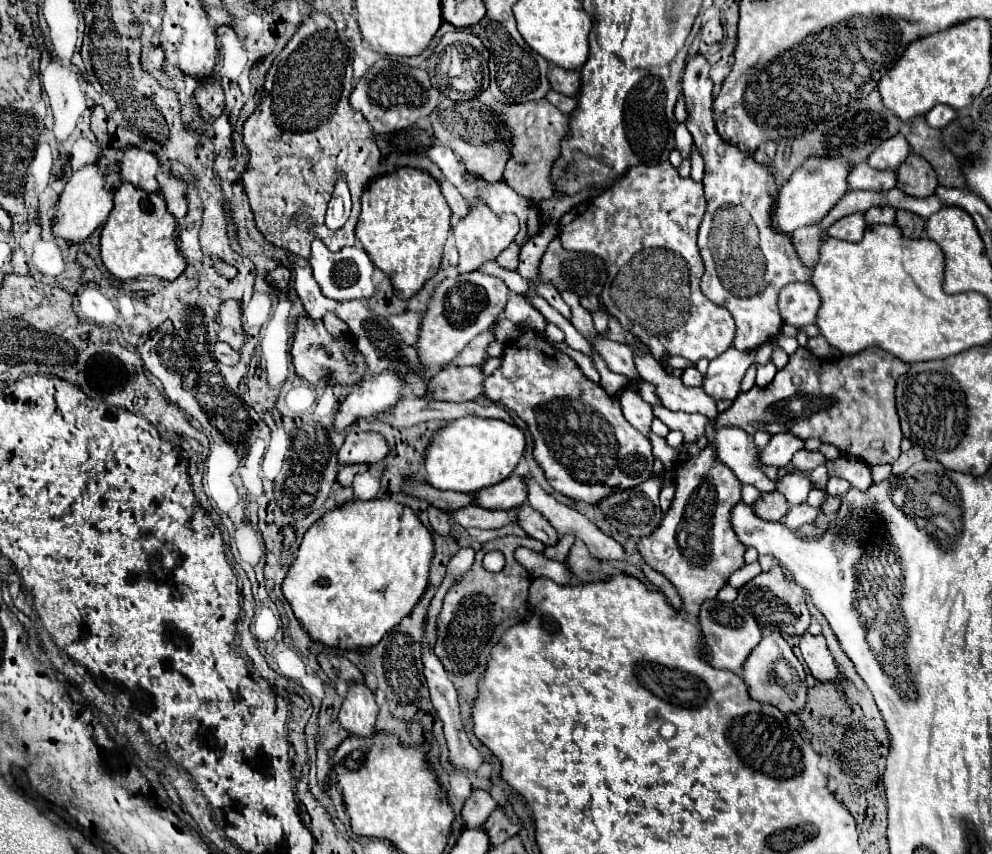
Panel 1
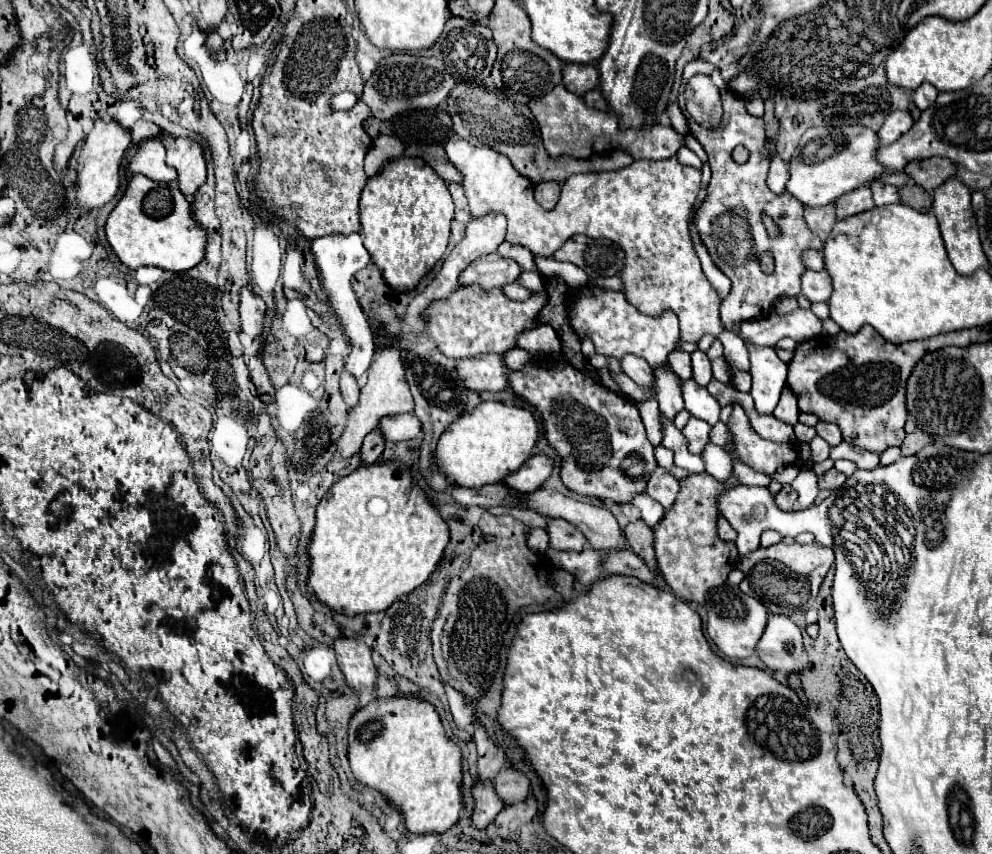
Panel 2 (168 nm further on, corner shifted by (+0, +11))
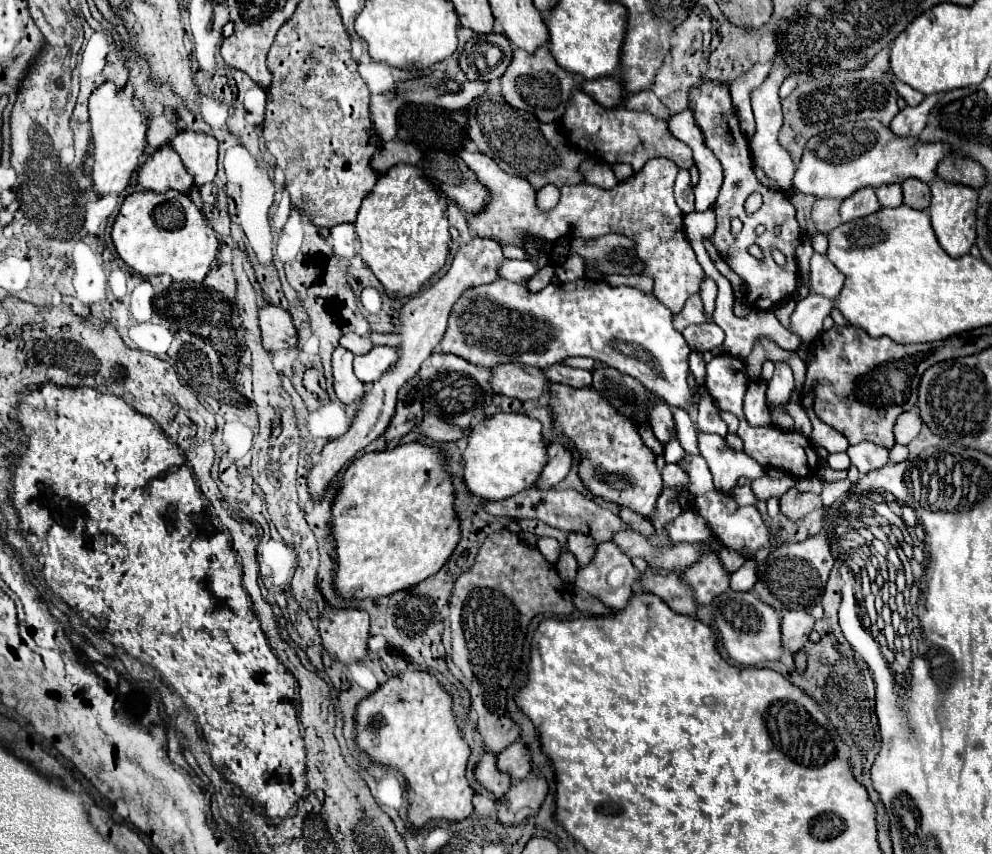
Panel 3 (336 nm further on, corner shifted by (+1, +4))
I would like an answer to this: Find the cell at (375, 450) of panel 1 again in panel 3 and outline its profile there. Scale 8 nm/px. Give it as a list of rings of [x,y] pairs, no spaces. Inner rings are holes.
[[[426,415],[420,423],[420,433],[424,433],[430,441],[442,443],[442,441],[462,441],[468,437],[468,431],[462,431],[446,421],[440,421],[438,417]]]

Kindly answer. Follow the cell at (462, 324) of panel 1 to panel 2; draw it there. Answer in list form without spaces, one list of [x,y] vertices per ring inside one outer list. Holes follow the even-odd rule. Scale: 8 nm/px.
[[[487,254],[471,262],[459,274],[459,288],[467,288],[477,284],[481,290],[491,290],[493,286],[513,284],[521,274],[517,262],[501,258],[499,254]]]

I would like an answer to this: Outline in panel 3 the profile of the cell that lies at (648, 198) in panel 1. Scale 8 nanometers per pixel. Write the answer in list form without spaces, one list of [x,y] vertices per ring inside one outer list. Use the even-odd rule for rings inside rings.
[[[462,151],[460,157],[476,173],[478,181],[488,187],[490,201],[478,215],[468,215],[468,225],[476,235],[492,237],[504,245],[522,245],[526,237],[554,241],[572,233],[574,237],[602,237],[608,233],[622,233],[636,243],[638,257],[646,263],[646,275],[654,277],[654,295],[674,313],[680,313],[686,299],[700,291],[704,271],[698,265],[682,227],[682,211],[674,201],[674,181],[678,167],[668,159],[650,159],[642,171],[612,189],[602,189],[590,183],[564,185],[560,201],[550,211],[536,207],[534,189],[522,177],[508,175],[494,159],[484,153]]]

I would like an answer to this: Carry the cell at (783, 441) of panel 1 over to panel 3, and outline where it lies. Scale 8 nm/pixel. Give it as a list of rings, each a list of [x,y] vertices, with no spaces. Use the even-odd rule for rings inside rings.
[[[776,361],[774,363],[774,375],[768,383],[768,391],[766,397],[772,403],[786,403],[790,399],[790,391],[794,387],[794,377],[792,377],[792,369],[786,361]]]

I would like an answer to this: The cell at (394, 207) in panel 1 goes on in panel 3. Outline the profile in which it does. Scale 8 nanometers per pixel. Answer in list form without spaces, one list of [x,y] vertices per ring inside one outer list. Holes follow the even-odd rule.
[[[394,165],[378,179],[374,189],[364,197],[356,233],[362,245],[362,259],[382,283],[388,297],[410,297],[444,267],[448,255],[448,201],[442,191],[434,189],[414,165]]]

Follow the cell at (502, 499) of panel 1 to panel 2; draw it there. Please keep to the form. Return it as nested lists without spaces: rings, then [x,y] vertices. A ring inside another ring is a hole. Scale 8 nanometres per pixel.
[[[531,456],[519,470],[517,474],[511,474],[503,480],[503,484],[511,486],[511,490],[517,492],[535,492],[543,486],[543,482],[551,476],[553,460],[547,456]]]

